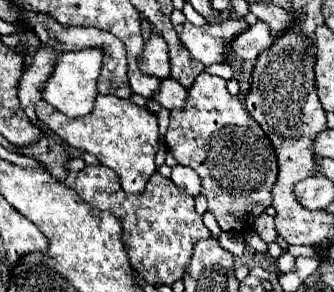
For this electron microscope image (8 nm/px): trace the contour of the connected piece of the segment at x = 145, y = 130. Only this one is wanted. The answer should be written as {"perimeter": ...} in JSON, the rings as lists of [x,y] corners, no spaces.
{"perimeter":[[[98,94],[94,110],[84,118],[68,118],[46,100],[36,104],[36,116],[70,146],[94,154],[102,166],[112,168],[120,176],[120,184],[126,194],[142,194],[148,178],[156,172],[154,156],[158,152],[160,134],[158,118],[148,108],[136,106],[134,102],[122,100],[118,96]]]}

